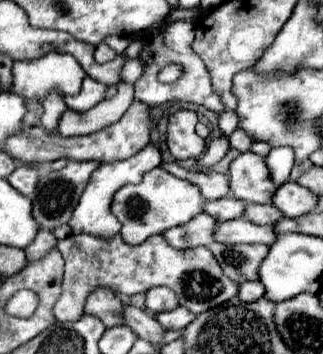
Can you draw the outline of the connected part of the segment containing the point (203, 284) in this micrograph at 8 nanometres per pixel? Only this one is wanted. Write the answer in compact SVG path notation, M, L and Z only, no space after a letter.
M70 234L58 242L58 250L66 262L62 296L54 306L54 318L58 322L80 320L84 314L86 296L98 286L108 286L116 294L126 296L148 292L154 286L166 286L172 288L180 304L194 314L202 314L238 296L238 282L230 280L222 272L218 260L206 246L176 250L164 240L164 236L152 236L138 246L130 246L122 240L120 234L112 240L102 240L88 234Z

